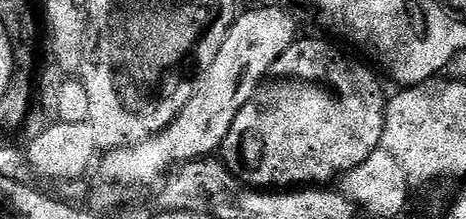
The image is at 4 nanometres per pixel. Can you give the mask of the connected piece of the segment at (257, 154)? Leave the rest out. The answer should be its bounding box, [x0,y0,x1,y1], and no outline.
[220,38,387,189]

